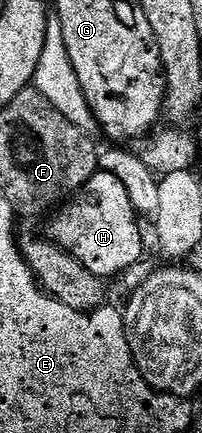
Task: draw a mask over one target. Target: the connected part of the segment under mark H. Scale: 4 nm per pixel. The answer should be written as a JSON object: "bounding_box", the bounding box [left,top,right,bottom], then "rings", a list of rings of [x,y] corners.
{"bounding_box":[49,171,143,279],"rings":[[[101,171],[94,173],[92,179],[88,179],[88,183],[84,183],[82,188],[69,198],[50,219],[49,240],[59,245],[68,255],[72,255],[85,269],[92,271],[92,275],[103,279],[117,278],[126,269],[143,260],[142,229],[138,226],[140,217],[129,199],[127,188],[113,174]]]}

